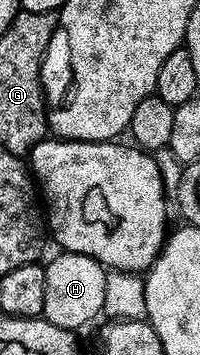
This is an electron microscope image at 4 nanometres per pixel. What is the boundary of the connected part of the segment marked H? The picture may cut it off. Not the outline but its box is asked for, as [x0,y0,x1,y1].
[41,251,108,332]

